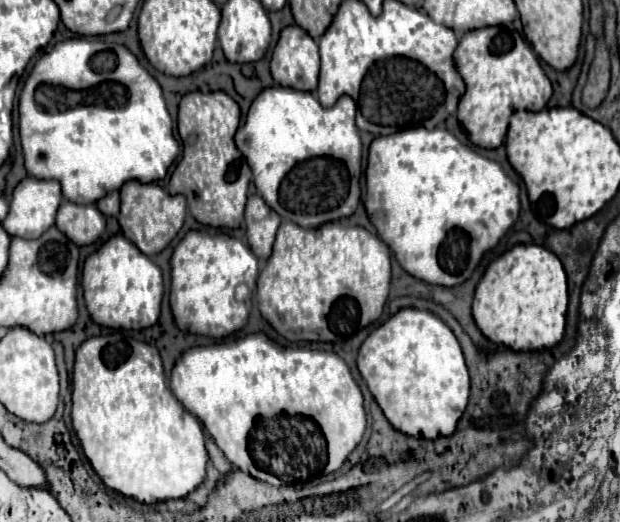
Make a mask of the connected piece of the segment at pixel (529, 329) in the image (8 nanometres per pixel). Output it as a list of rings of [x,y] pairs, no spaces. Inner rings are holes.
[[[519,244],[493,260],[473,300],[473,318],[491,342],[511,350],[545,350],[565,334],[567,314],[567,276],[561,260],[543,246]]]

